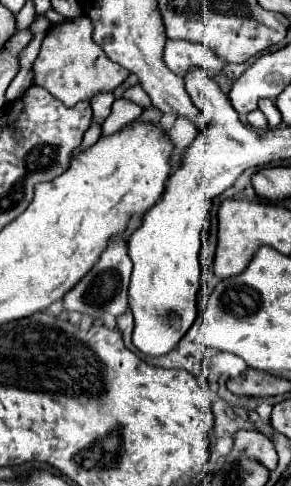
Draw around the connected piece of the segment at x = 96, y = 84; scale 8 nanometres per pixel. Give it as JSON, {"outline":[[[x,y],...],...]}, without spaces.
{"outline":[[[87,16],[51,26],[47,30],[47,36],[43,38],[41,52],[33,62],[33,84],[49,90],[67,108],[75,106],[81,100],[91,100],[97,92],[111,92],[129,76],[129,72],[121,64],[115,64],[93,42],[91,32],[93,26]]]}

